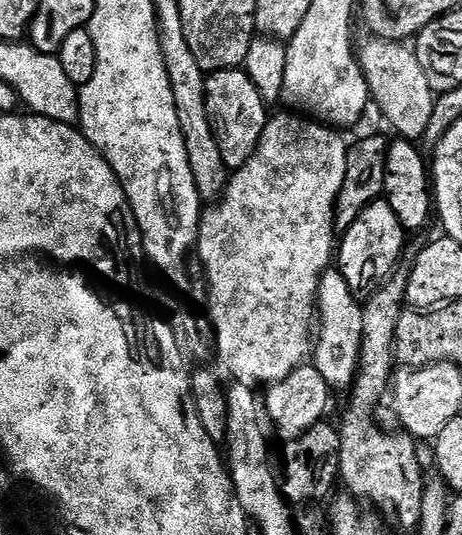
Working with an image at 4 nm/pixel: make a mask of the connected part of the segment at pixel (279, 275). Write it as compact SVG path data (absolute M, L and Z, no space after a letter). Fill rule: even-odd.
M295 113L296 115L276 115L273 114L268 120L266 129L260 138L260 144L255 153L250 157L250 161L246 161L246 165L235 168L234 174L228 180L228 187L224 190L224 194L219 199L215 200L211 205L203 208L200 217L200 237L198 240L198 258L204 264L204 275L208 279L208 295L212 298L212 307L210 303L210 318L212 320L212 328L216 330L216 345L215 350L220 351L220 359L228 366L229 376L232 379L242 381L242 385L251 387L253 389L263 388L265 385L271 385L282 381L286 377L290 377L292 371L297 371L299 367L305 366L309 362L310 356L314 351L314 320L318 315L318 300L320 297L320 278L324 276L325 271L329 270L334 263L334 252L338 247L338 232L336 230L336 202L342 193L342 185L346 181L346 169L348 168L348 153L350 150L349 144L344 144L344 139L339 130L333 129L311 117L305 117L303 114Z

